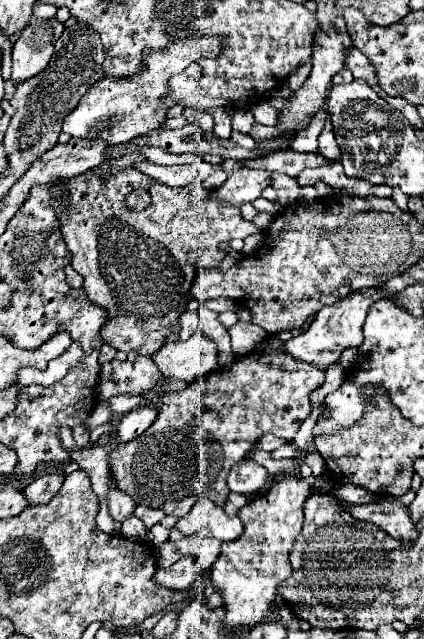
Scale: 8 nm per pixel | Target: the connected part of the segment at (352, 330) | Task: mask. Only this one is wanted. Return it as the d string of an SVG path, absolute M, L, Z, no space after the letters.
M361 288L361 290L355 290L355 292L347 294L345 298L337 300L335 304L323 306L319 310L319 314L315 316L315 320L311 322L311 326L303 334L291 338L287 342L287 346L285 346L285 350L289 354L293 354L297 360L307 360L309 364L317 364L317 366L335 364L345 348L357 348L357 346L361 346L361 342L363 342L363 322L365 322L369 306L373 302L381 300L381 298L393 298L393 296L395 296L393 292L379 290L379 288Z

